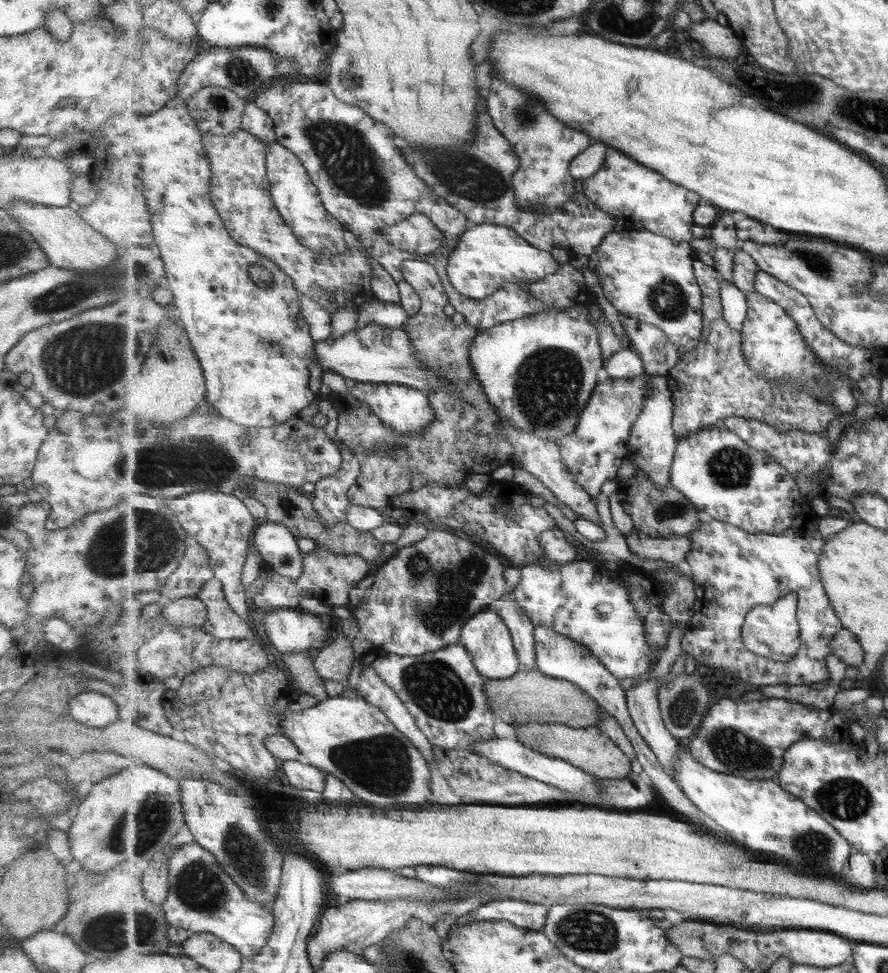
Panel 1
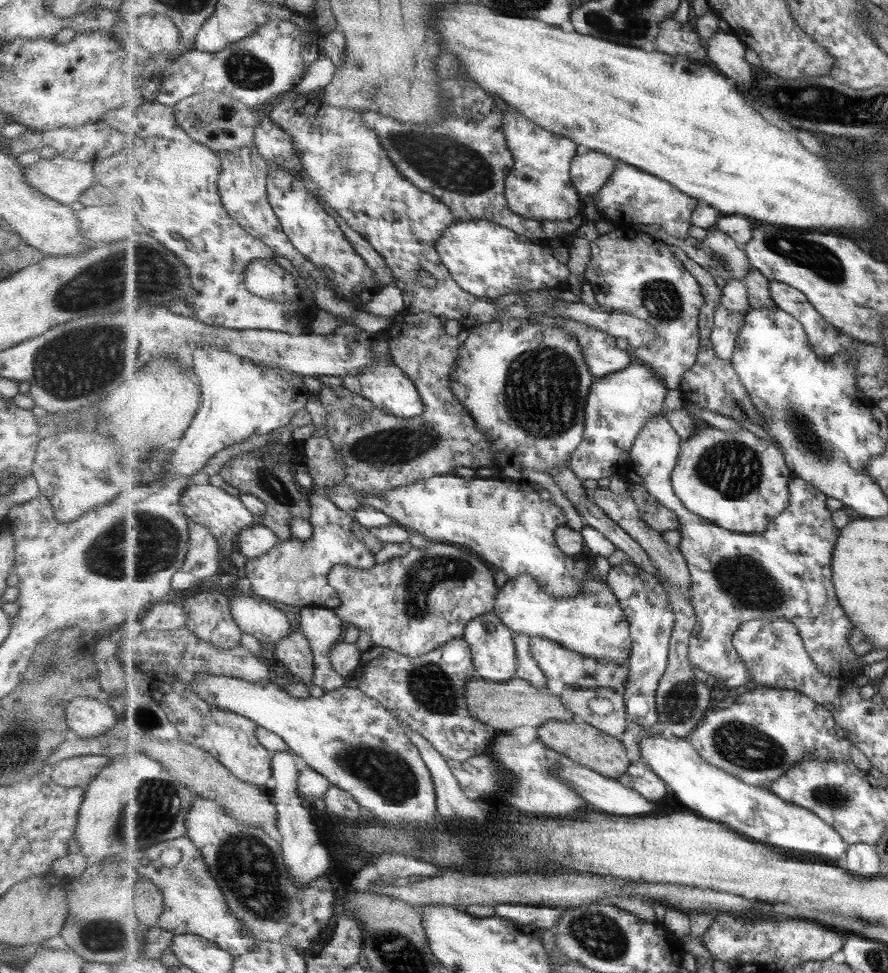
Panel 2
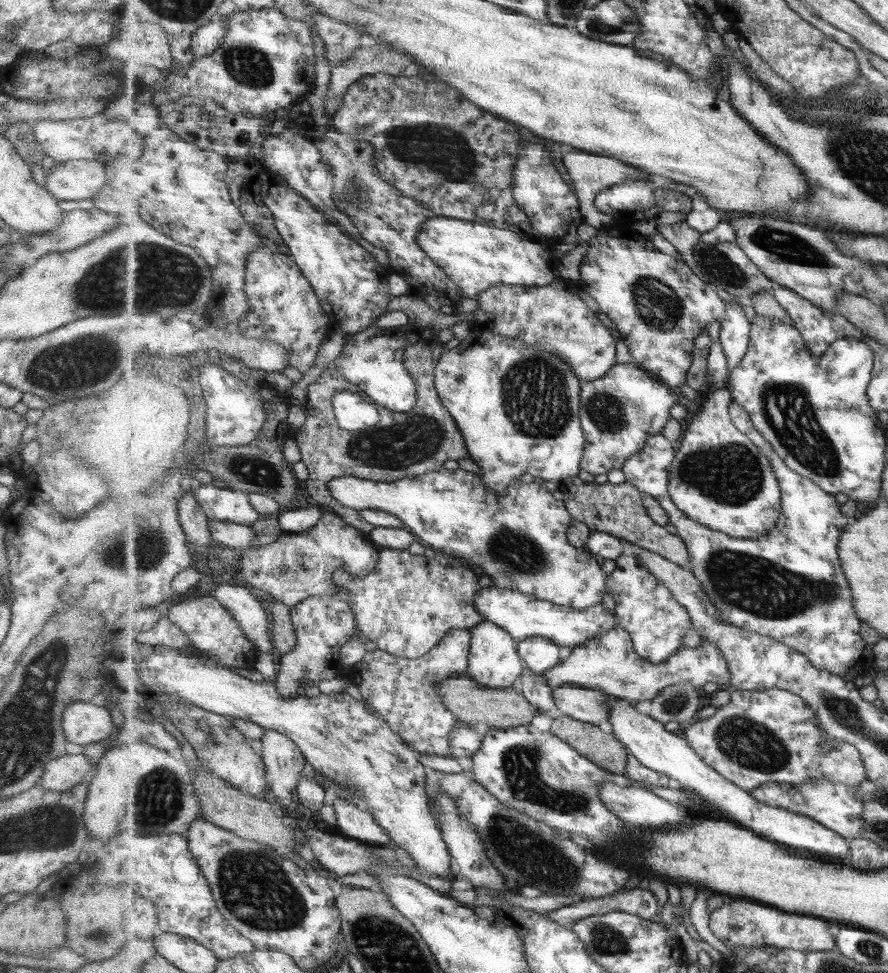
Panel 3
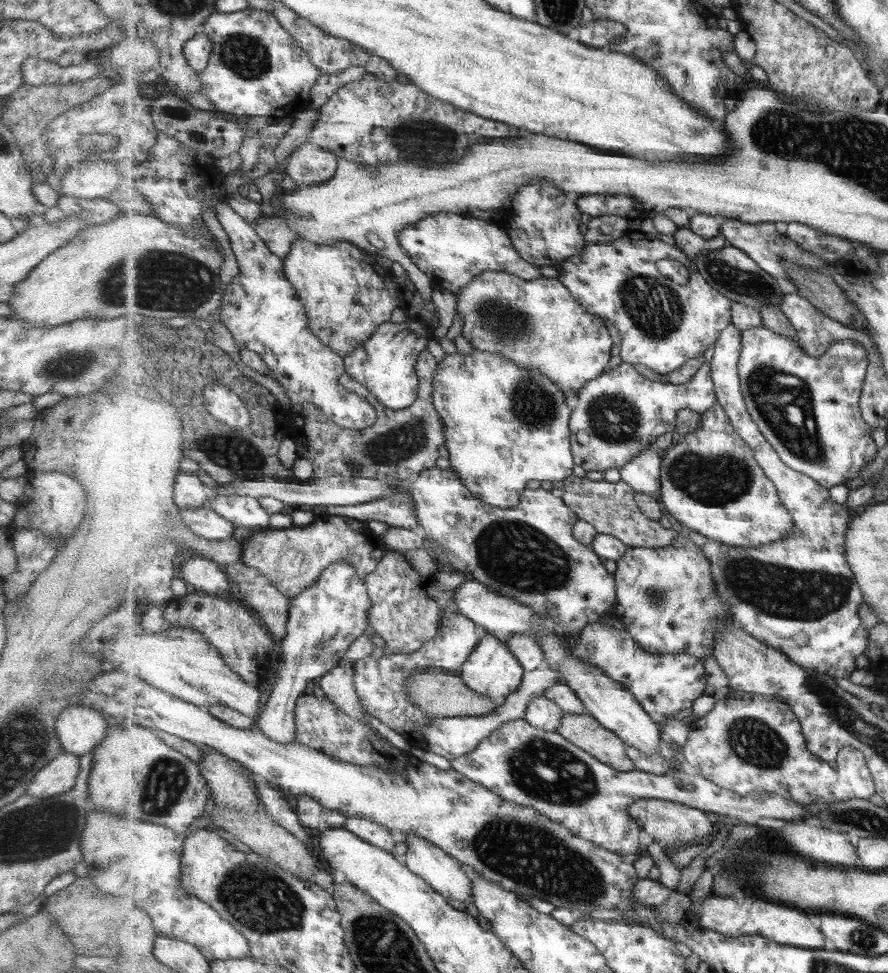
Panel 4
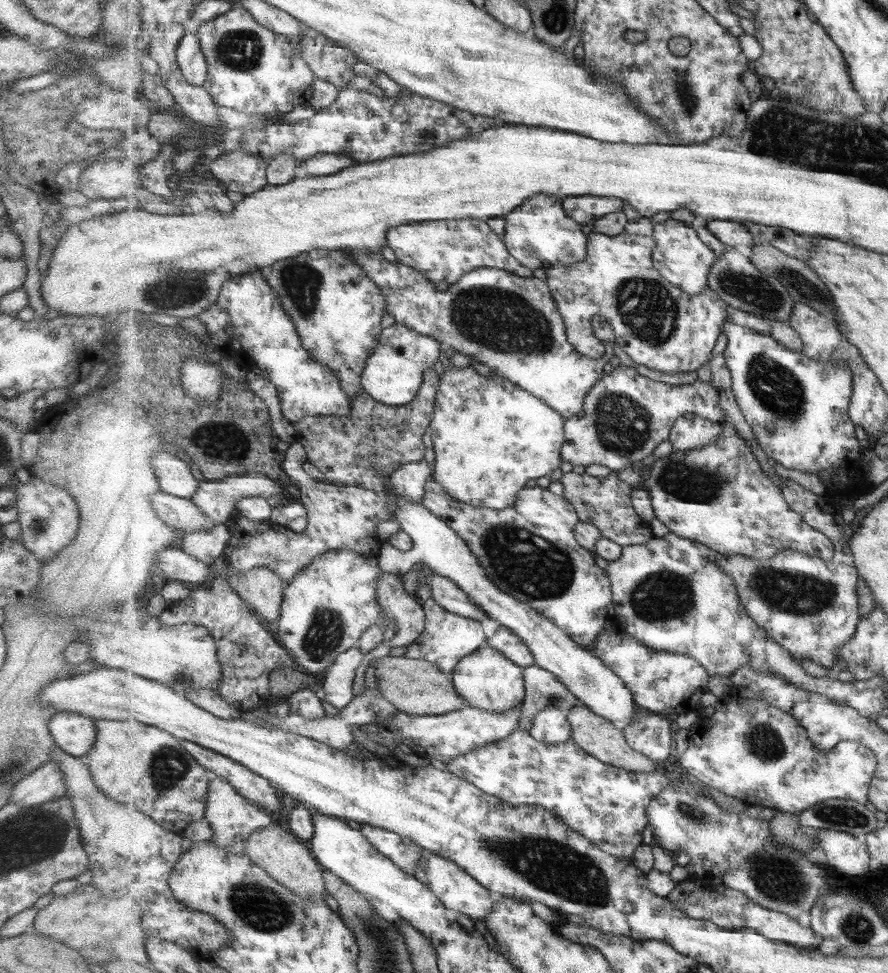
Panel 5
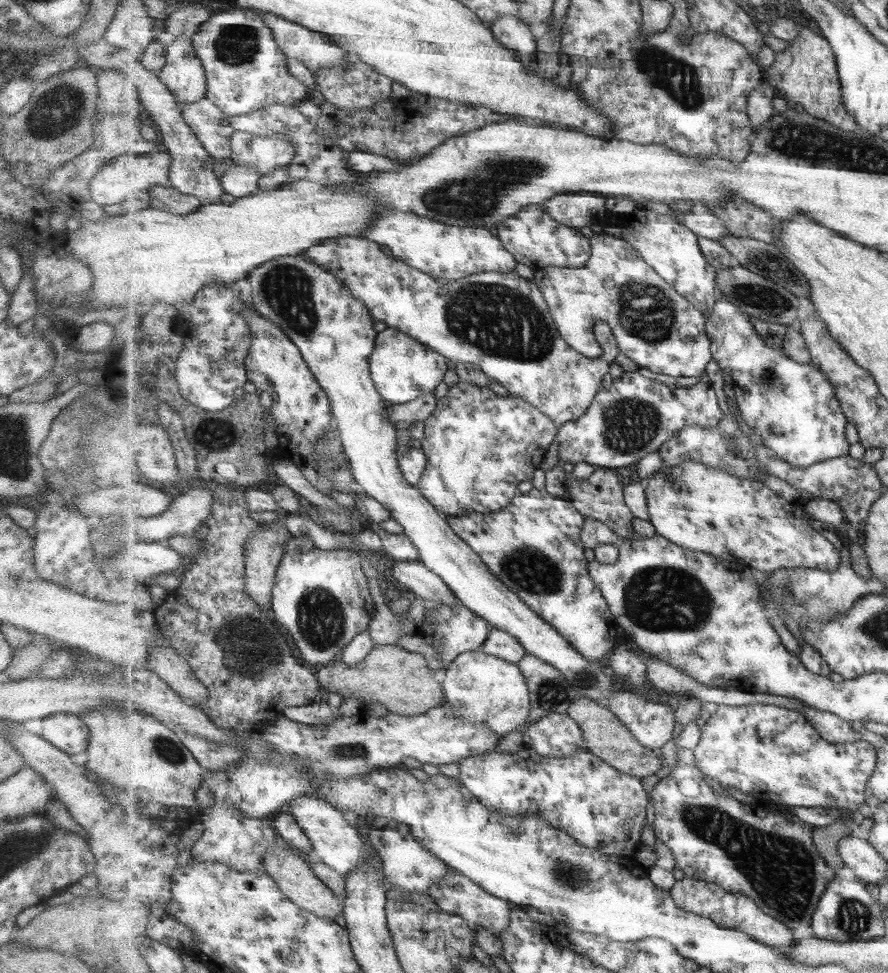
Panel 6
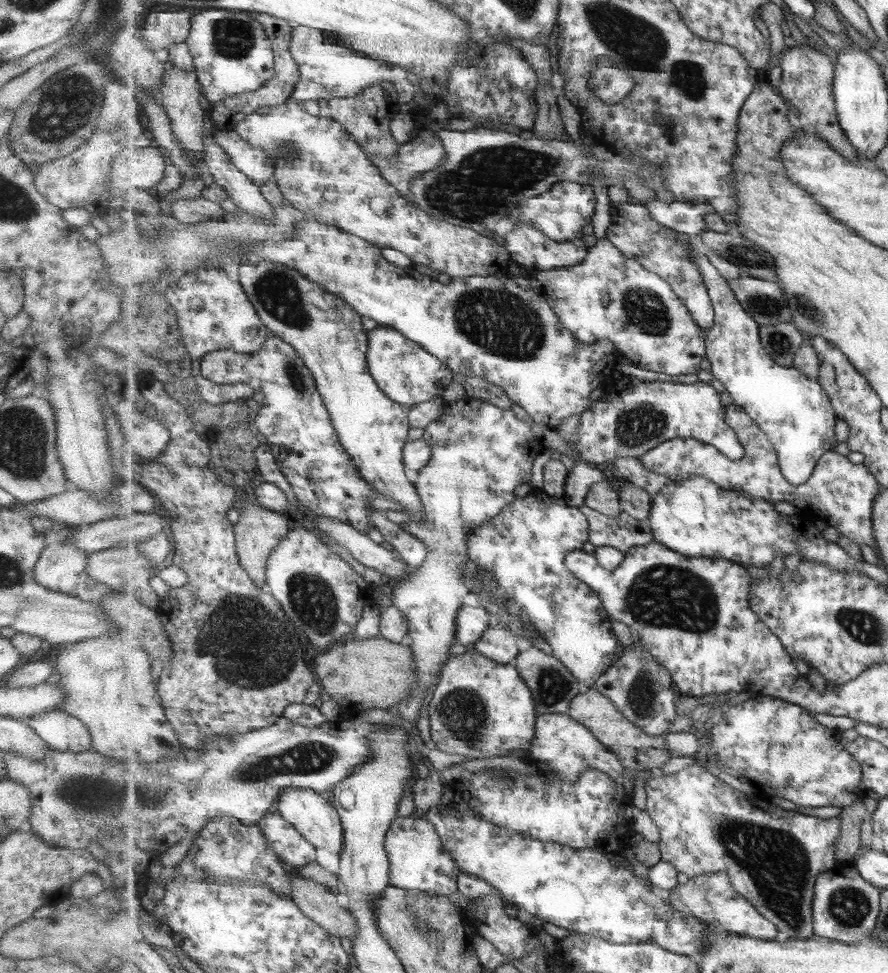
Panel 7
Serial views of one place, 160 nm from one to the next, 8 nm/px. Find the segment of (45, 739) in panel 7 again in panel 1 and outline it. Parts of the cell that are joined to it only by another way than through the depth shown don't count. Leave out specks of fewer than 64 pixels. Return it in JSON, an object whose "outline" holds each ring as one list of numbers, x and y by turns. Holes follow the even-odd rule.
{"outline":[[81,692,69,701,68,717,88,728,104,728,118,720,115,703,99,692]]}

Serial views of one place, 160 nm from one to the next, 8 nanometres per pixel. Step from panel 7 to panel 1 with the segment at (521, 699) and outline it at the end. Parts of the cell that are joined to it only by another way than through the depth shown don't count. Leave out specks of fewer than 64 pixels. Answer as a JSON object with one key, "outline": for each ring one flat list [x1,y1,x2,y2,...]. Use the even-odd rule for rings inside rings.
{"outline":[[493,607,485,608,483,612,479,612,467,621,462,630,461,640,460,643,465,645,474,657,474,663,479,672,487,679,508,679,520,670,522,664,514,645,514,637,506,621,499,613,493,611]]}

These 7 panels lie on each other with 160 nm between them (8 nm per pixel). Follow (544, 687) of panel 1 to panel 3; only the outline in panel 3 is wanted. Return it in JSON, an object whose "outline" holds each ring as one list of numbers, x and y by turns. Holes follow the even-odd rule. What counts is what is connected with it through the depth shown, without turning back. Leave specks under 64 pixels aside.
{"outline":[[469,676,451,677,442,680,438,685,438,694,442,696,443,704,459,718,459,721,469,725,483,723,489,728,509,729,530,724,539,710,533,706,523,693,516,692,513,687,489,688,475,682]]}

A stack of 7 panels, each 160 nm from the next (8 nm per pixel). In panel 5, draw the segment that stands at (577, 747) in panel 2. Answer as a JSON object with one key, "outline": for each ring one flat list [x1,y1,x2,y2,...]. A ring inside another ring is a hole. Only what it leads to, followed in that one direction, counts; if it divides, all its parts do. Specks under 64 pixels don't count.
{"outline":[[577,705,568,712,568,720,571,724,571,739,567,742,577,744,583,751,590,753,599,760,616,766,625,768,629,772,655,772,660,769,660,764,654,760,648,759,645,754,637,752,629,745,626,740,626,734,623,729,611,723,611,720,598,716,587,705]]}

